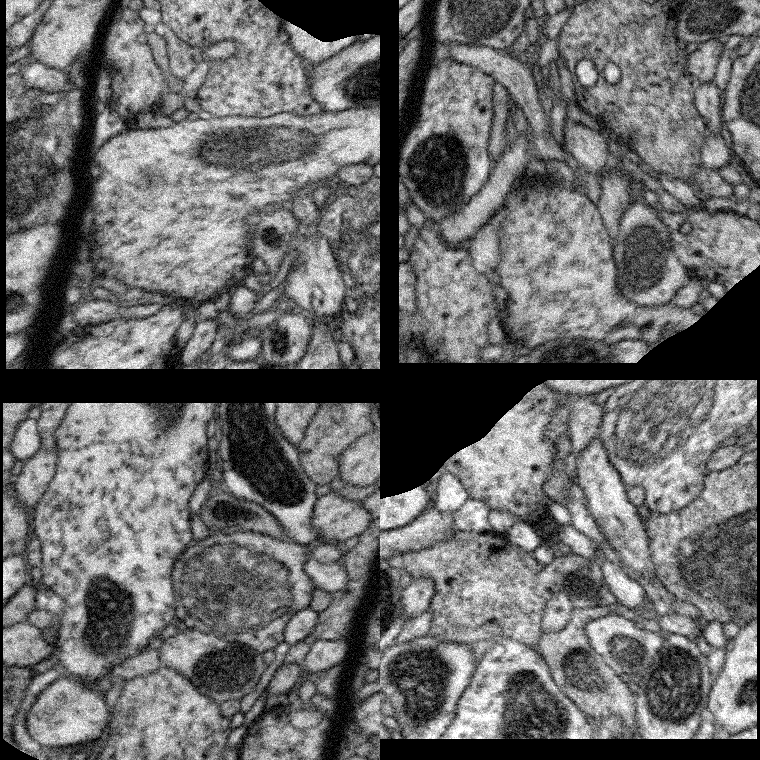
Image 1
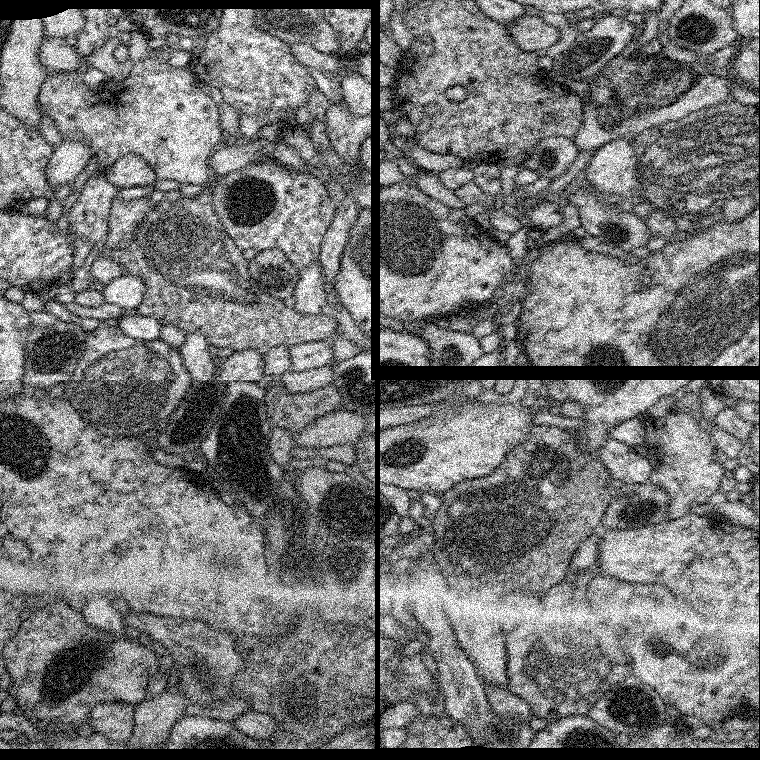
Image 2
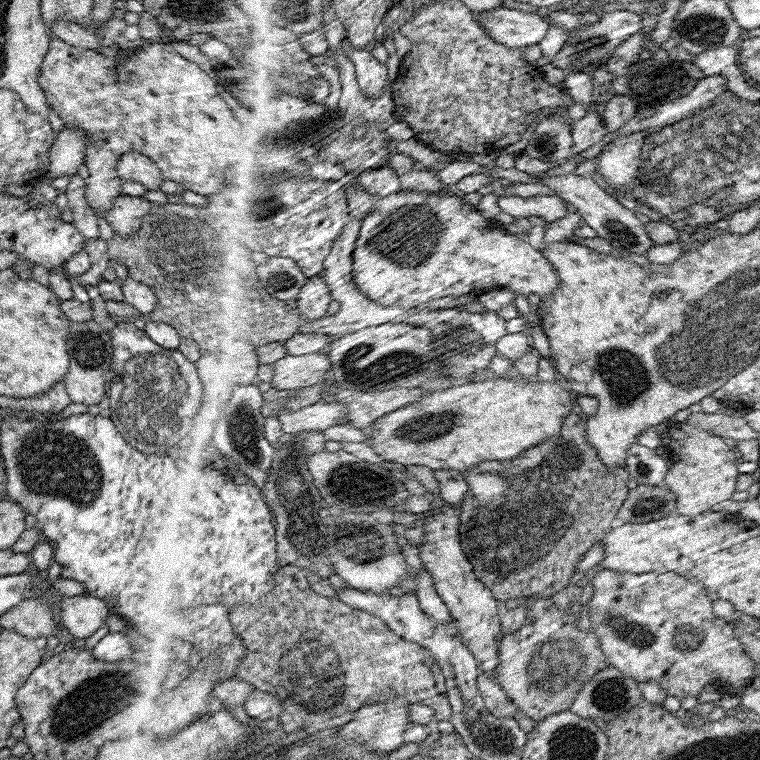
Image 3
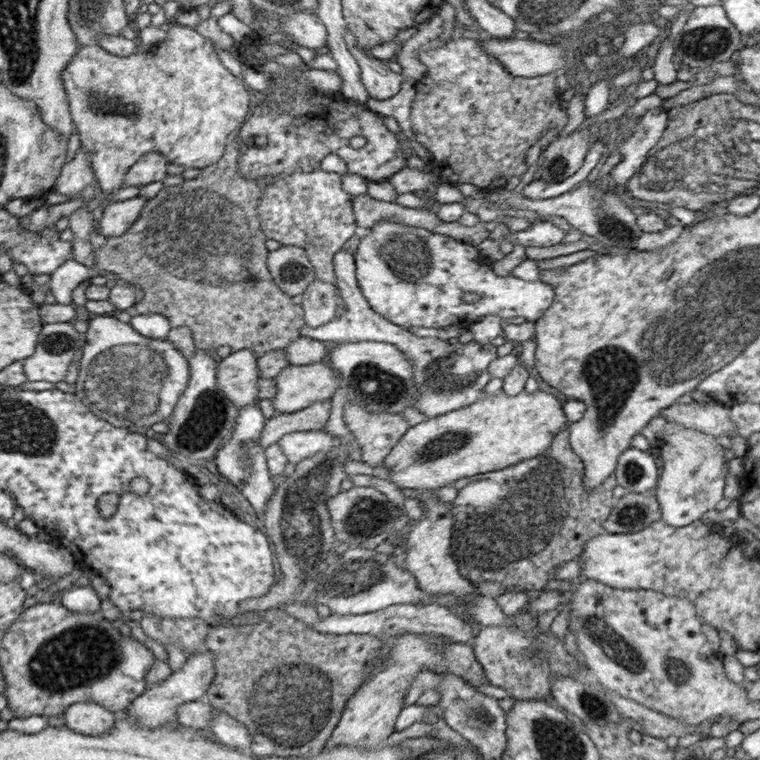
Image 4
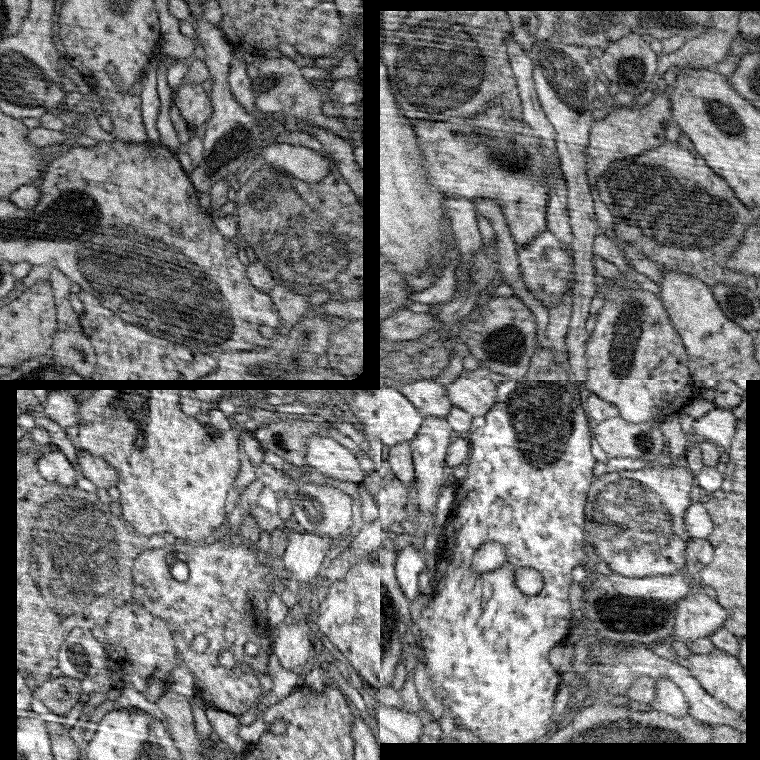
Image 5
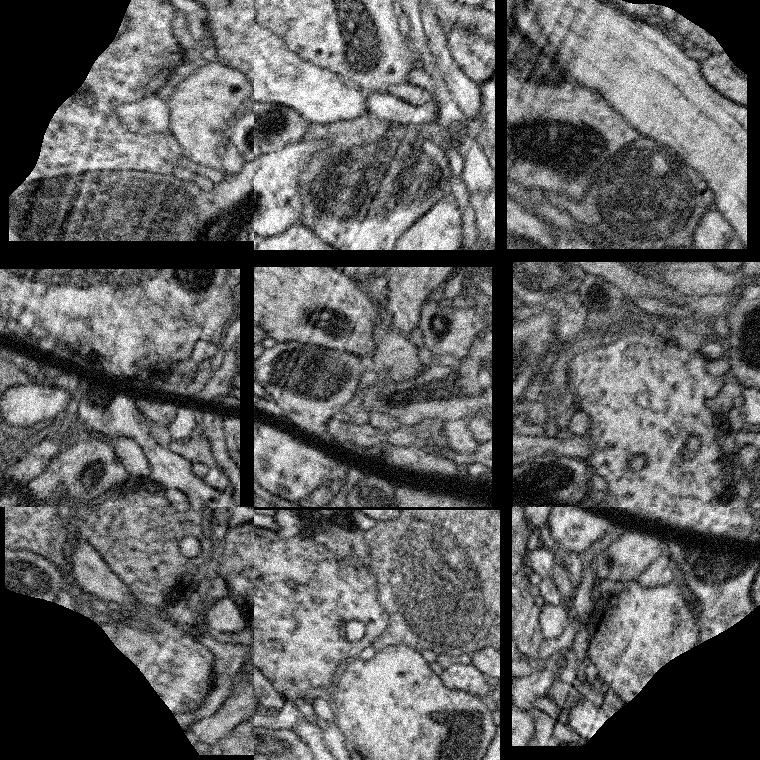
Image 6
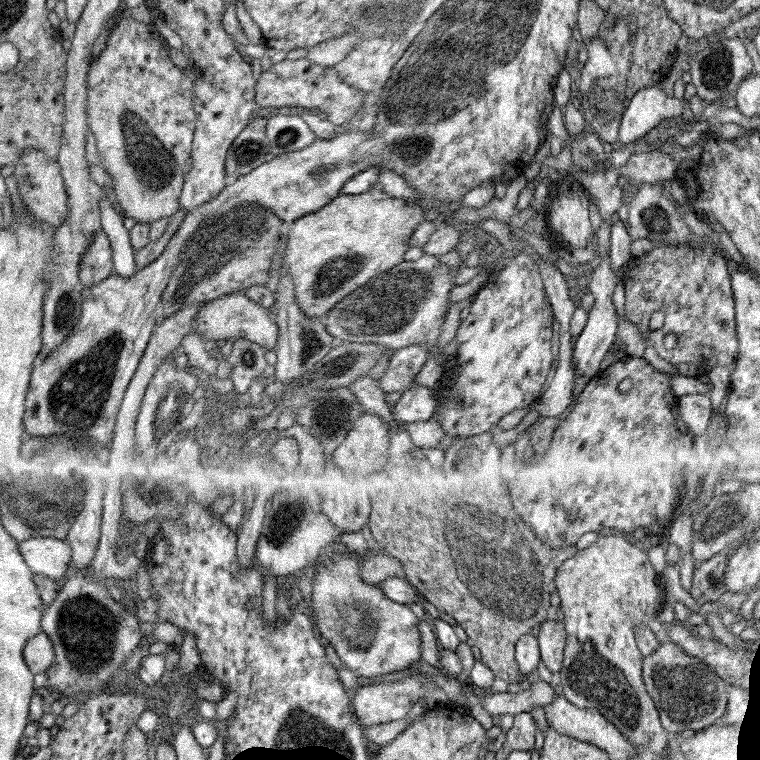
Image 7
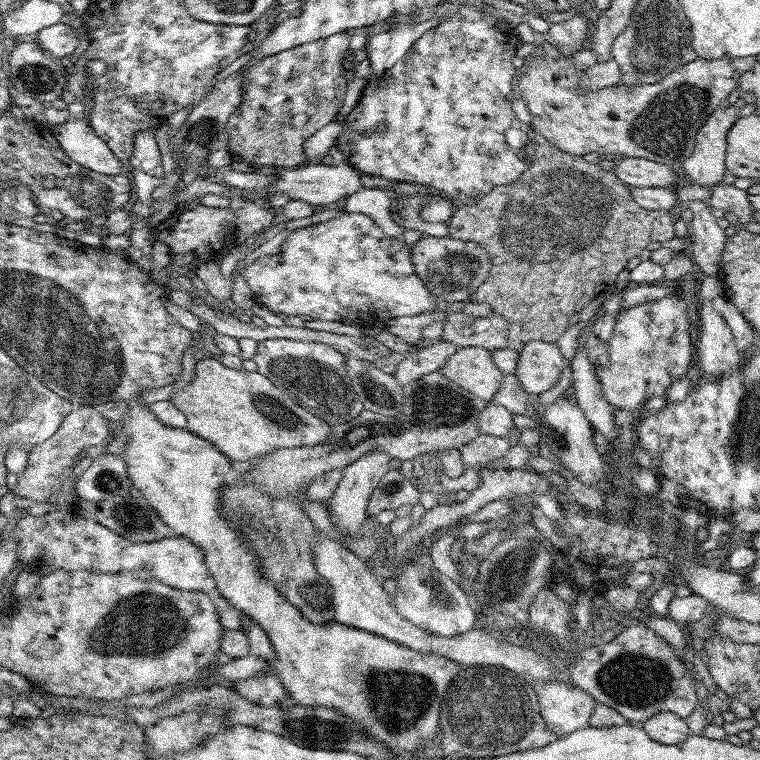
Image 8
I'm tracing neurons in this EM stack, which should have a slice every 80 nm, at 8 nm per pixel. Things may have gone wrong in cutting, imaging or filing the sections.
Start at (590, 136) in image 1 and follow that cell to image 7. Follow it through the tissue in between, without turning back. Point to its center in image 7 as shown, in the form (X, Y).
(695, 407)

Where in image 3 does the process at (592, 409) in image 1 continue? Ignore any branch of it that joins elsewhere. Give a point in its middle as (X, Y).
(495, 699)

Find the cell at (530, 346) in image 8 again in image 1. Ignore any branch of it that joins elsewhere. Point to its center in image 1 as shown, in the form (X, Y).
(338, 517)

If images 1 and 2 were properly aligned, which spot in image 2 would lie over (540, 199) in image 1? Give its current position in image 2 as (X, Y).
(292, 115)

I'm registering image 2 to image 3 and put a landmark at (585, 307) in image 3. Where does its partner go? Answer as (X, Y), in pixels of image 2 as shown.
(570, 307)

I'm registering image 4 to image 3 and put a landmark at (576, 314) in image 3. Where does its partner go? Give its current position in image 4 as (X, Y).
(564, 326)

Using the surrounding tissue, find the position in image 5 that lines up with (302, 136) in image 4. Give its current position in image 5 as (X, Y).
(203, 606)

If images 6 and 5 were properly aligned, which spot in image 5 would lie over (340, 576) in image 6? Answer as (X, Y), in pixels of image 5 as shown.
(157, 615)

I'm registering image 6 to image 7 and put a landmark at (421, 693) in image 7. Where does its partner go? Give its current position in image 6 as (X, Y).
(605, 579)

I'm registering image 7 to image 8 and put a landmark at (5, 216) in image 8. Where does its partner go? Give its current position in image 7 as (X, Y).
(587, 7)

